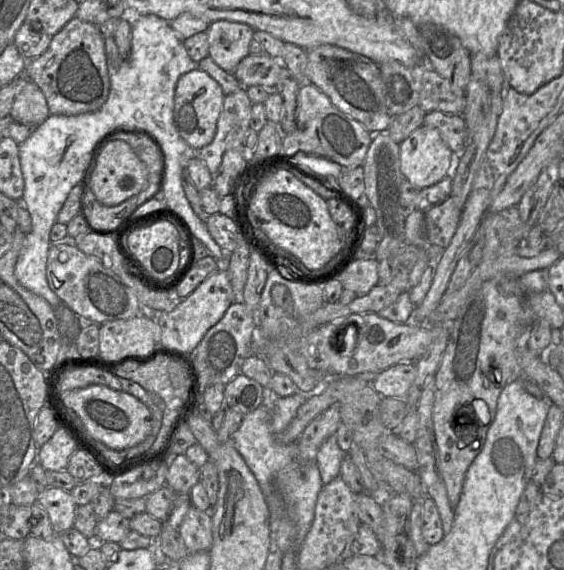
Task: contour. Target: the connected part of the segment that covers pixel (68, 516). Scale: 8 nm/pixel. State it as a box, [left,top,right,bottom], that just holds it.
[37,487,78,534]

